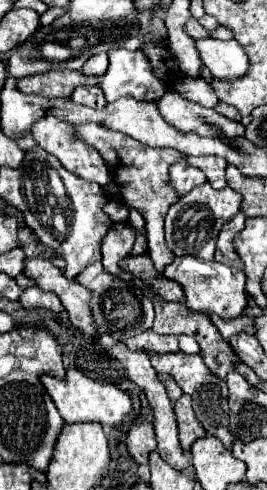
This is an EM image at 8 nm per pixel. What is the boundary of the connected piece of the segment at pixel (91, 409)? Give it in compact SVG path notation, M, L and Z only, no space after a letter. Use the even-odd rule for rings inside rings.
M67 368L67 374L63 380L57 380L53 376L41 376L43 386L51 394L61 418L67 424L75 422L97 422L101 426L121 426L129 414L133 414L133 404L131 398L121 392L117 386L111 384L101 384L95 382L87 376L83 376L77 368Z

